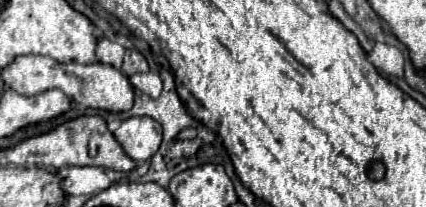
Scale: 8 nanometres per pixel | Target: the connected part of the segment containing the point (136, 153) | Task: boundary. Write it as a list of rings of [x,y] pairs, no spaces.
[[[132,116],[120,124],[114,136],[134,162],[144,162],[156,154],[162,142],[162,126],[148,116]]]

